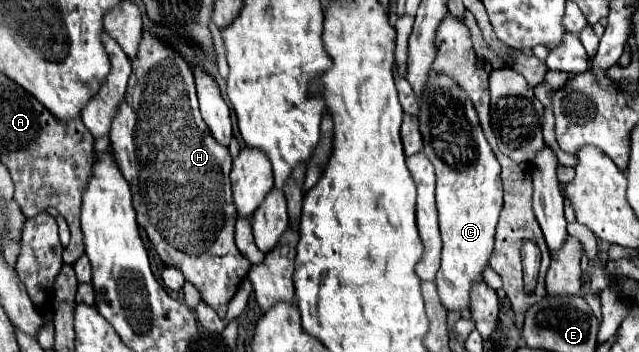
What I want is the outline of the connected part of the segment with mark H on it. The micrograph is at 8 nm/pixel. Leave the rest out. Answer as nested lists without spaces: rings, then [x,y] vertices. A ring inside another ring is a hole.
[[[144,29],[138,53],[130,63],[132,75],[124,103],[118,105],[114,115],[116,119],[112,119],[110,147],[122,175],[130,183],[138,225],[146,231],[164,265],[178,267],[186,281],[200,291],[202,301],[206,301],[220,317],[226,317],[228,303],[236,295],[238,285],[250,267],[250,261],[234,245],[236,207],[230,189],[232,157],[228,147],[220,145],[212,137],[210,129],[200,117],[192,69],[174,47],[170,47],[158,33]]]

